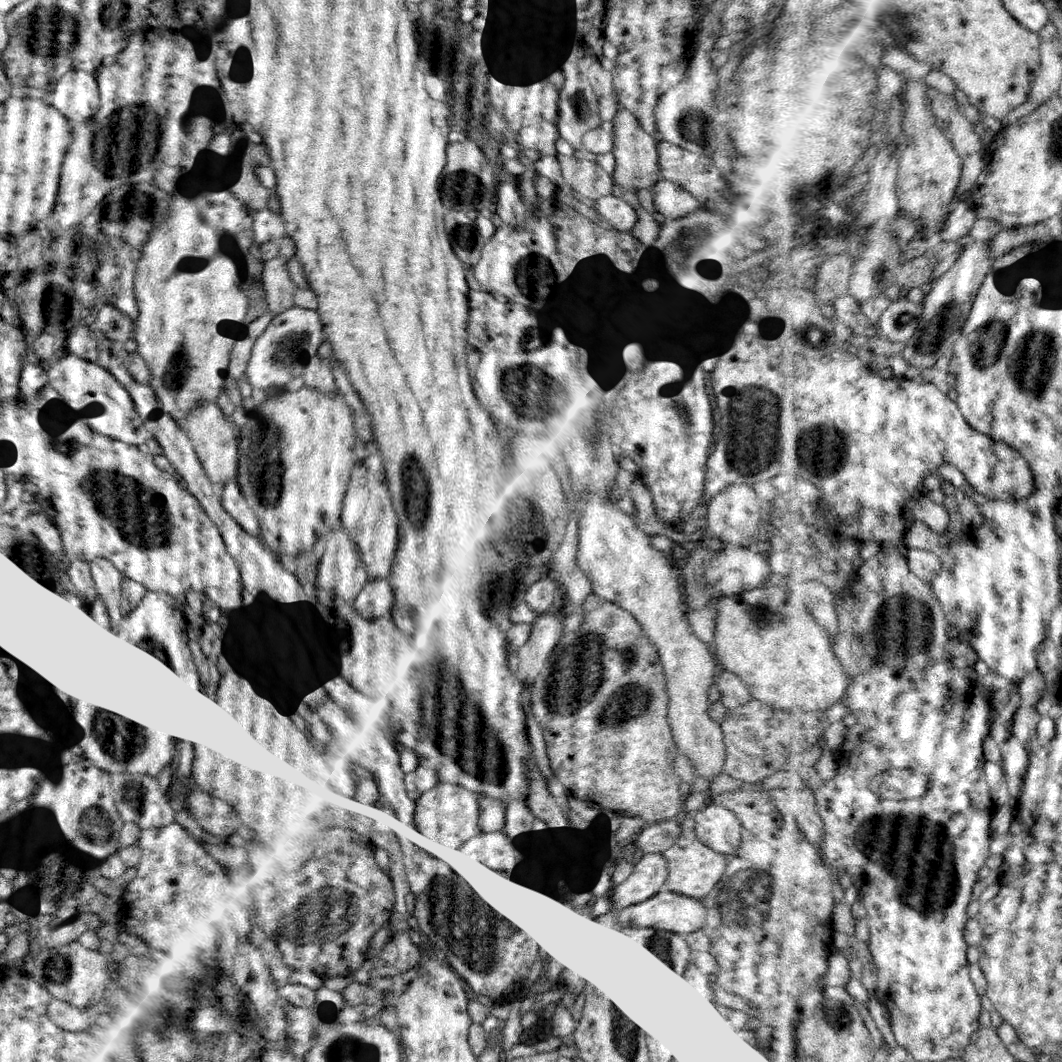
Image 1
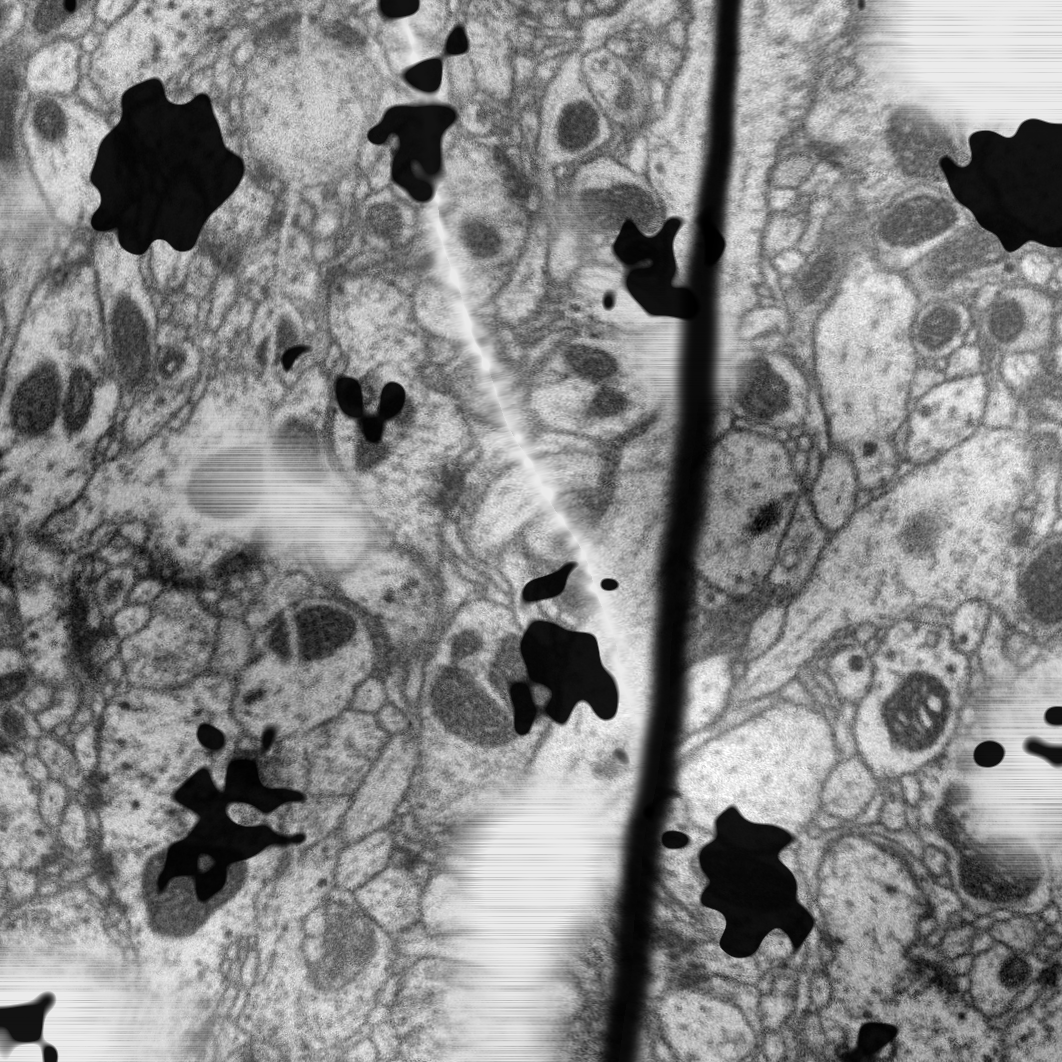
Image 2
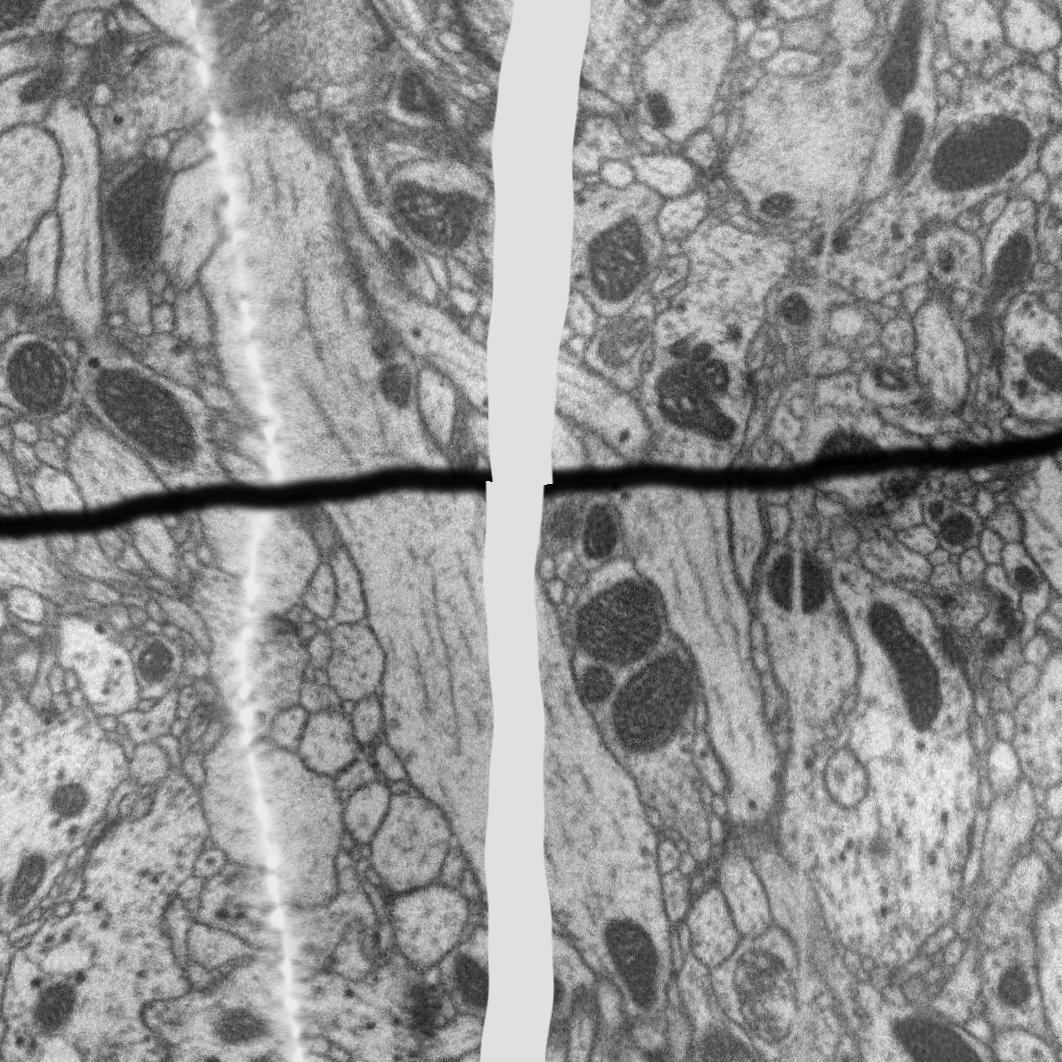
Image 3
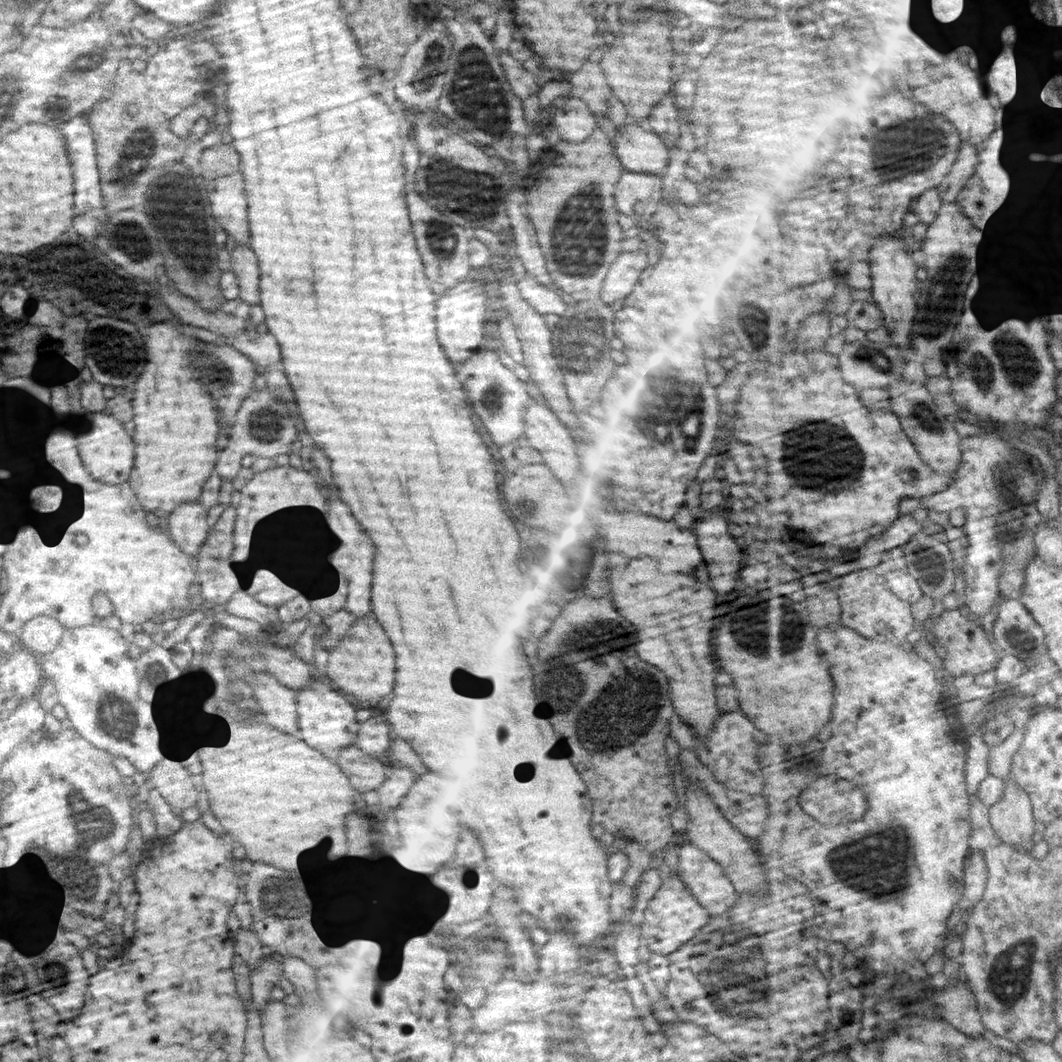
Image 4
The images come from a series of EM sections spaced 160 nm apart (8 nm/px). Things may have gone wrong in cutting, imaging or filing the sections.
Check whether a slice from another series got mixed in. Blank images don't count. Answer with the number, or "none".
none

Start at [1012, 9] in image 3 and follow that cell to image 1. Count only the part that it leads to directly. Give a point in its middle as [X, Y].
[1017, 0]

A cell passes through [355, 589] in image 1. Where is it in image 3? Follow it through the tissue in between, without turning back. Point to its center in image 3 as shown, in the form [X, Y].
[319, 596]

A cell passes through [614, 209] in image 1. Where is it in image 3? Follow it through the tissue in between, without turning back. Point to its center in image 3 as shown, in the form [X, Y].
[680, 215]

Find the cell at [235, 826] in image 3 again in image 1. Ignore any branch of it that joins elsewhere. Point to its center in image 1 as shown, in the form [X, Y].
[274, 784]

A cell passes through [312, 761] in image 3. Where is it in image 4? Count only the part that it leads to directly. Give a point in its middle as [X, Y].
[326, 722]

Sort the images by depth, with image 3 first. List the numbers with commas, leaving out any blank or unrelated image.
3, 4, 2, 1

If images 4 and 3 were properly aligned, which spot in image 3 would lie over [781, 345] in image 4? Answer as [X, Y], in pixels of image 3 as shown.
[819, 356]

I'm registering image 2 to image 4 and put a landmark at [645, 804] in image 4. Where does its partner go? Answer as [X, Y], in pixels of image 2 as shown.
[442, 792]

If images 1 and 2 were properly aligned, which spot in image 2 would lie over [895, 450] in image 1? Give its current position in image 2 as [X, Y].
[159, 504]

